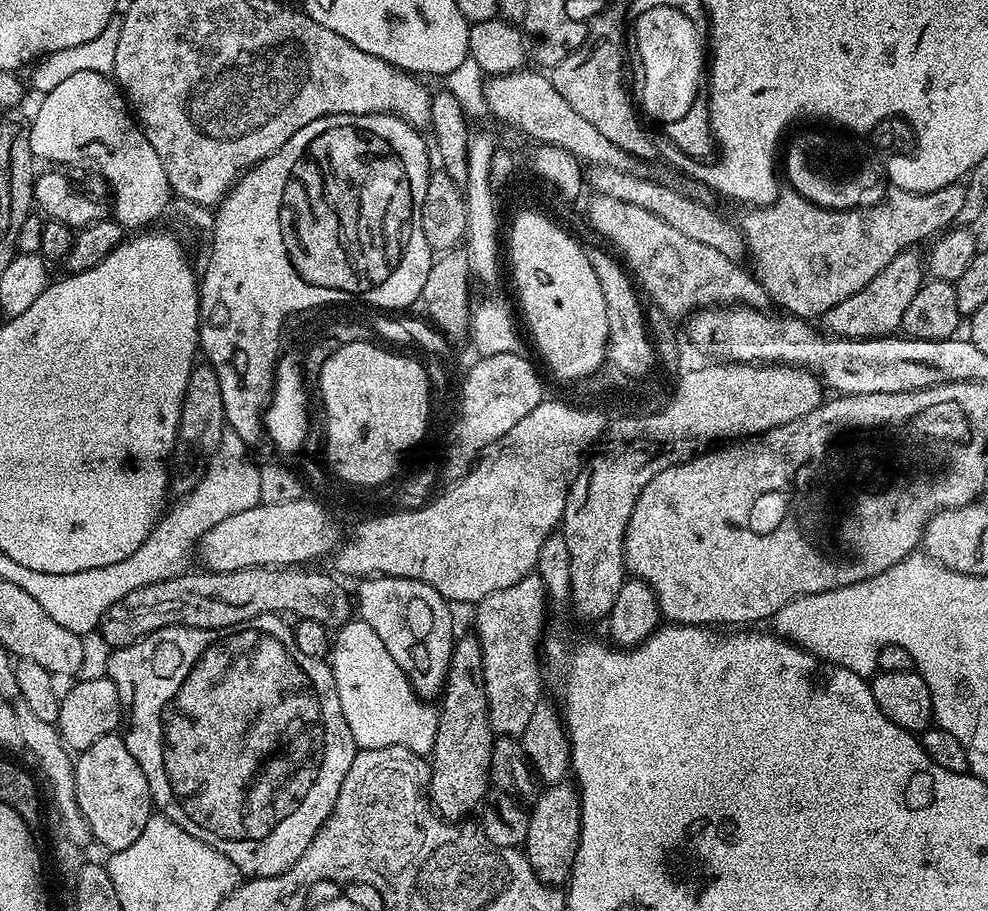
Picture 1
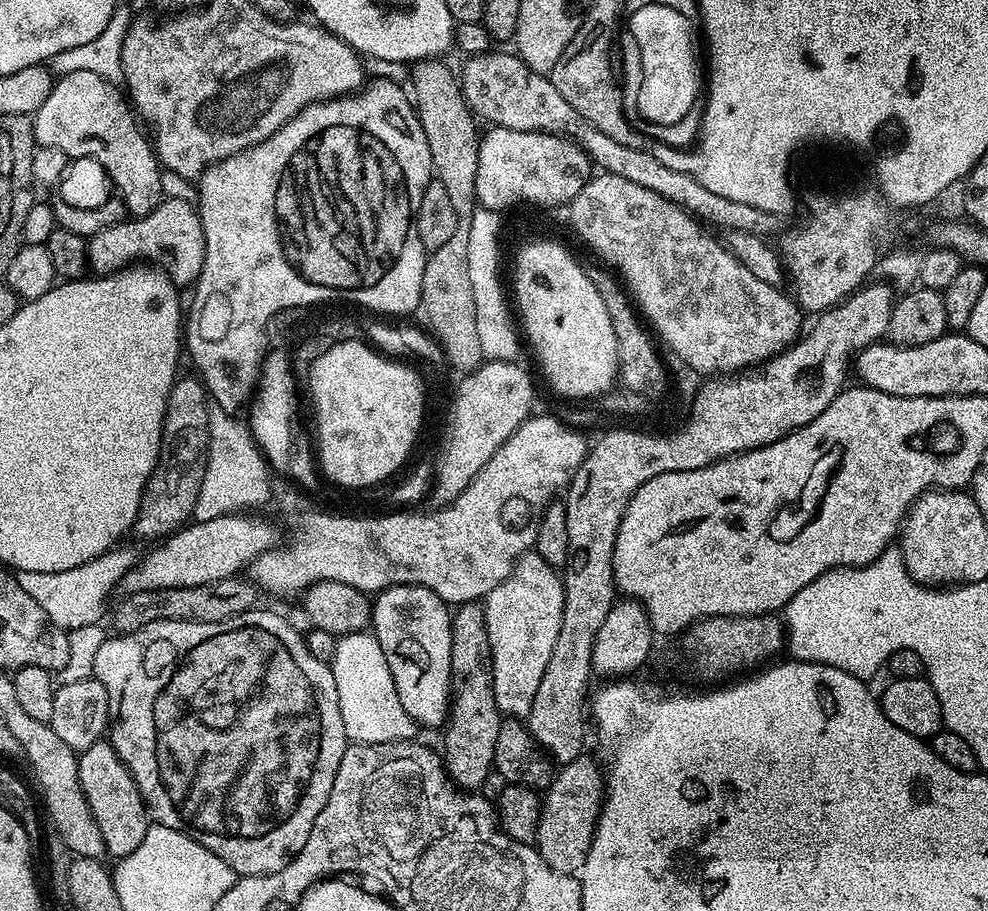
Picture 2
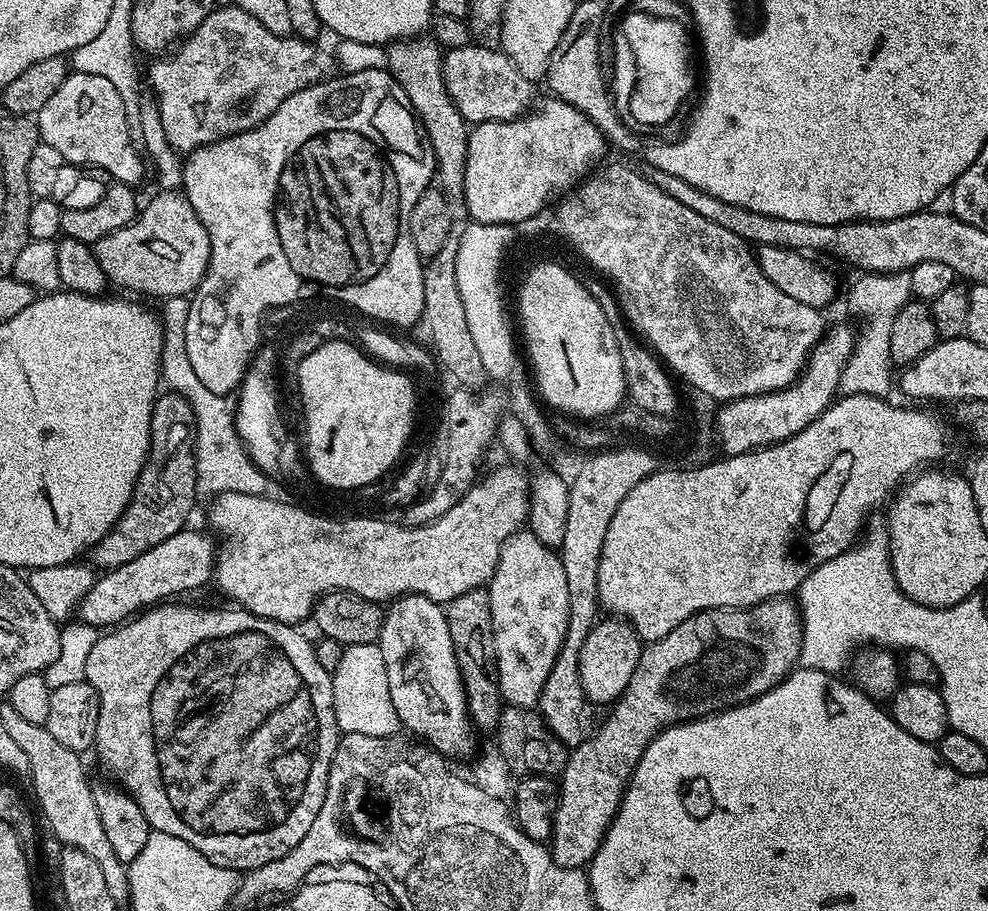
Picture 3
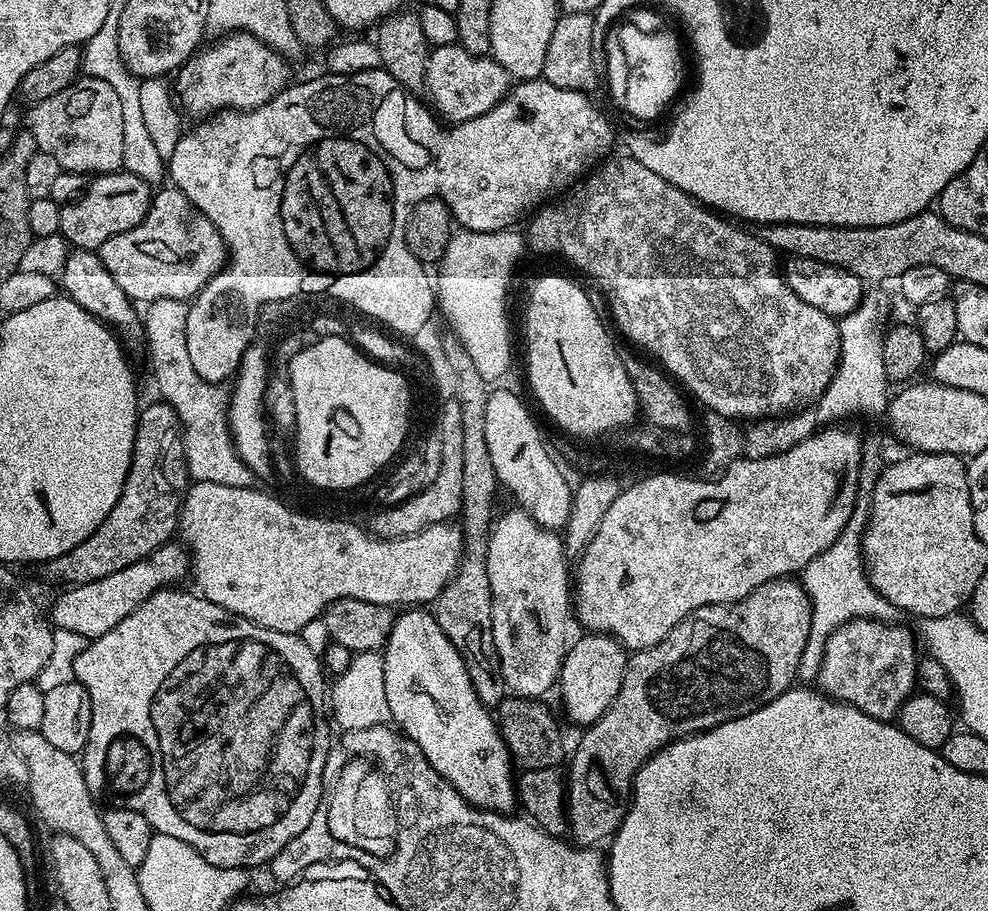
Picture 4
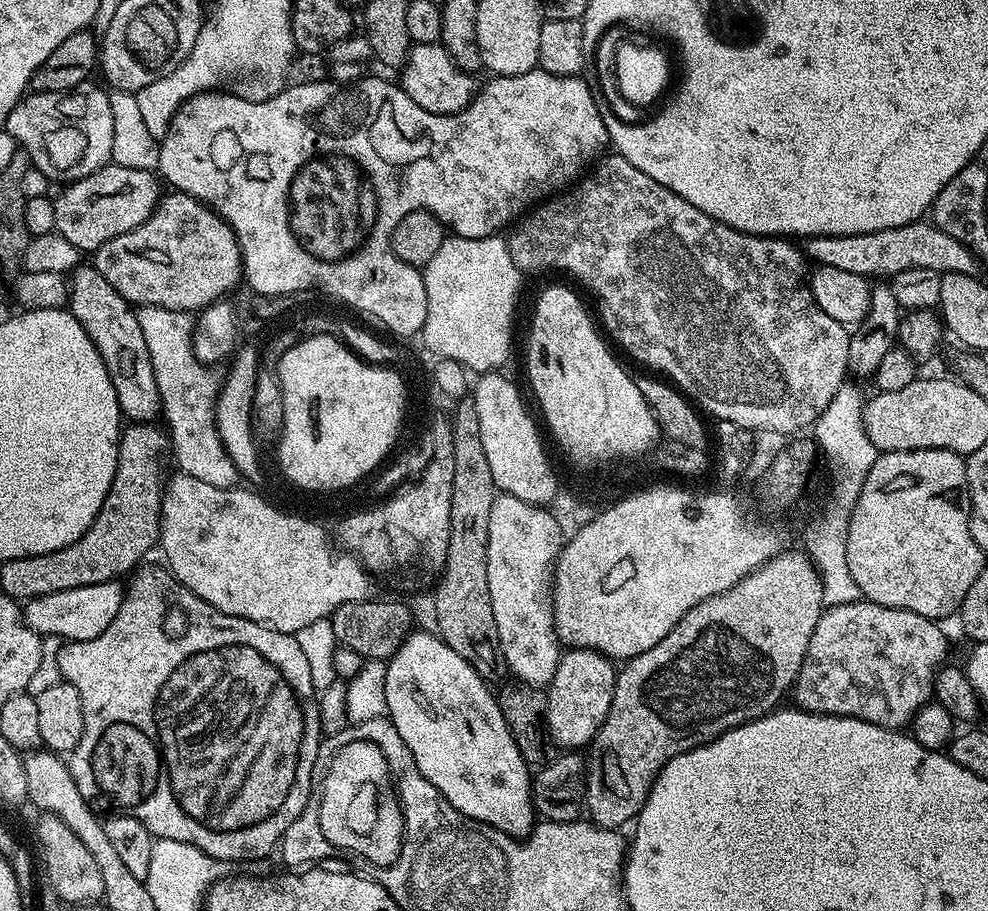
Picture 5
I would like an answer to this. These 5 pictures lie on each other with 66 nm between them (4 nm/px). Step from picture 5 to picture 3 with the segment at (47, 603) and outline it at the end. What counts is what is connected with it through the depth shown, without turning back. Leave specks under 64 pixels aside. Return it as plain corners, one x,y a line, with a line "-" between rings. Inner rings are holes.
185,530
174,534
174,538
158,542
154,550
146,550
146,554
138,554
138,558
126,562
126,566
118,566
97,575
78,605
79,619
99,630
119,626
141,610
171,601
179,597
176,596
179,592
192,592
202,587
207,580
209,583
214,576
218,548
213,537
207,531
204,532

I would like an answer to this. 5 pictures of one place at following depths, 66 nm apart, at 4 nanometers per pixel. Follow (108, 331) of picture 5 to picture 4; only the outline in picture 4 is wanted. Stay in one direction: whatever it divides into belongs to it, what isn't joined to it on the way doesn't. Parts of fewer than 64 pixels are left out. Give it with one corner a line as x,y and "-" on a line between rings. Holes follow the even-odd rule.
72,248
66,258
66,266
58,277
58,284
71,300
82,306
82,310
86,310
91,316
97,316
103,324
111,326
129,349
136,348
139,344
141,347
144,340
144,322
141,313
133,300
122,290
122,286
118,286
114,278
110,278
110,270
102,266
99,251
91,248

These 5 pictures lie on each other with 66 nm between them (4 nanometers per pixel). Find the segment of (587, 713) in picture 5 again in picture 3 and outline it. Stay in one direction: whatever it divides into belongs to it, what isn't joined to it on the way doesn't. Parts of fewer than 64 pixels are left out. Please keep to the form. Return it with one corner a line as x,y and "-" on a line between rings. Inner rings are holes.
619,618
601,619
586,634
586,642
582,642
582,650
578,658
578,674
582,682
584,696
593,705
611,705
619,700
626,690
630,678
634,678
634,666
638,666
638,658
642,651
640,635
634,631
627,620

